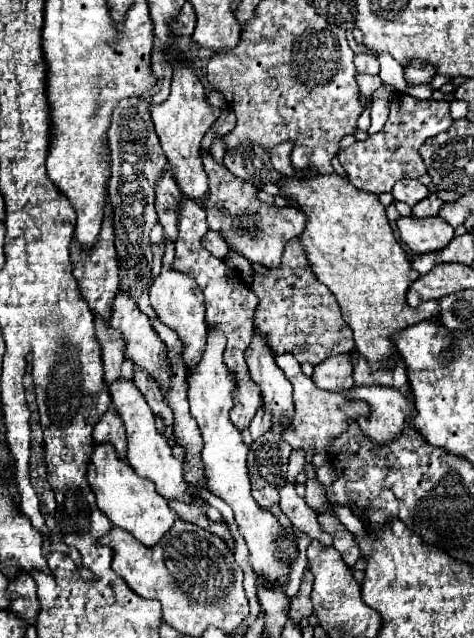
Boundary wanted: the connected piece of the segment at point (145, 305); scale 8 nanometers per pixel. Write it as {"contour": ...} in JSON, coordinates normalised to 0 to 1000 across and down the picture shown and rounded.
{"contour":[[[319,434],[319,437],[314,437],[314,447],[310,447],[310,453],[306,453],[308,456],[302,456],[302,462],[300,462],[295,472],[291,473],[293,484],[302,491],[312,494],[312,497],[319,503],[323,503],[331,498],[331,494],[319,480],[316,470],[314,470],[314,461],[312,461],[312,455],[314,455],[314,450],[319,448],[321,442],[323,442],[323,437]]]}

